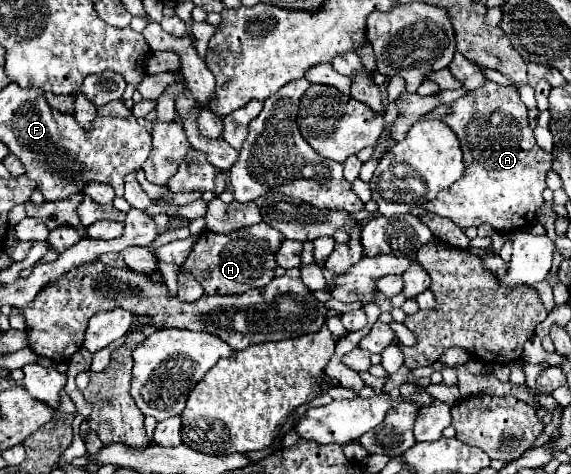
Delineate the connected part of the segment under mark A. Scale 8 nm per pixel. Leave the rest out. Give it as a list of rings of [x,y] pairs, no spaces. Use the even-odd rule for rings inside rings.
[[[485,82],[481,88],[467,92],[463,98],[449,104],[451,112],[443,116],[443,122],[457,134],[463,150],[465,174],[451,188],[443,190],[433,202],[427,202],[425,208],[433,214],[453,220],[461,228],[491,224],[497,232],[511,232],[523,228],[535,220],[535,210],[543,204],[545,178],[553,164],[553,154],[537,146],[533,130],[527,122],[527,108],[519,98],[519,92],[513,86],[499,86],[495,82]],[[493,112],[501,112],[503,122],[493,126]]]

